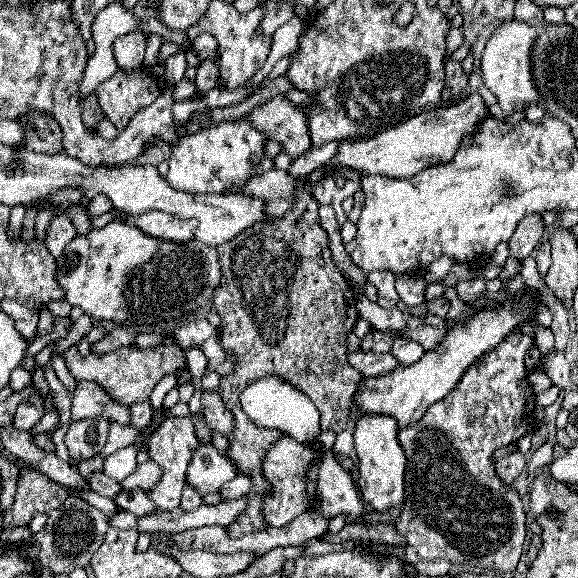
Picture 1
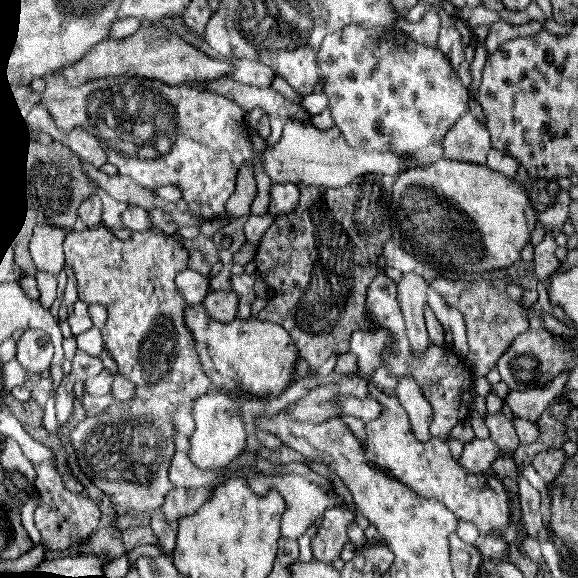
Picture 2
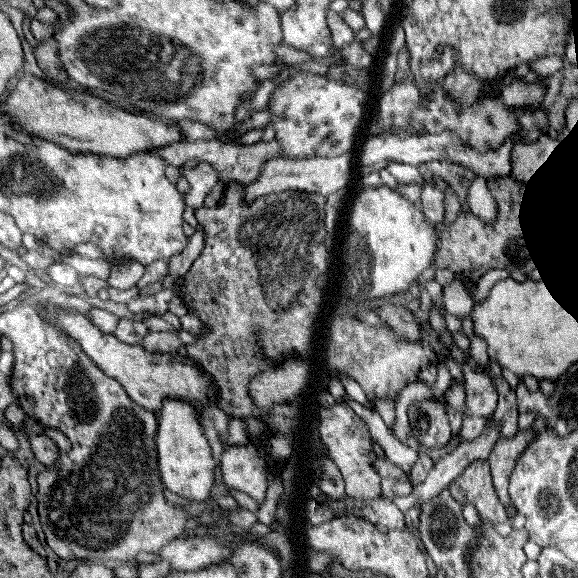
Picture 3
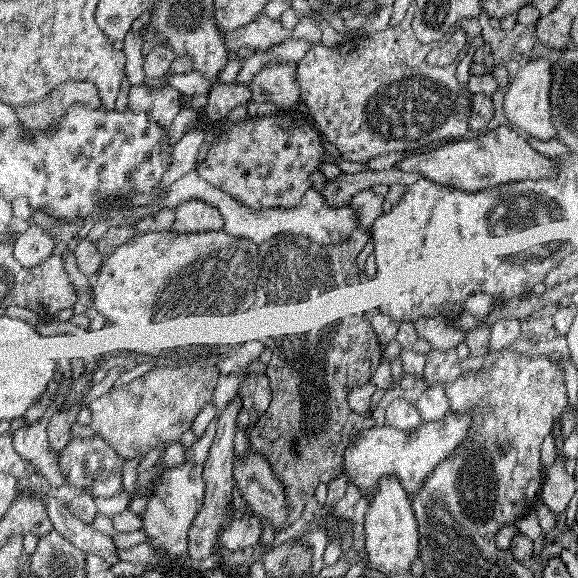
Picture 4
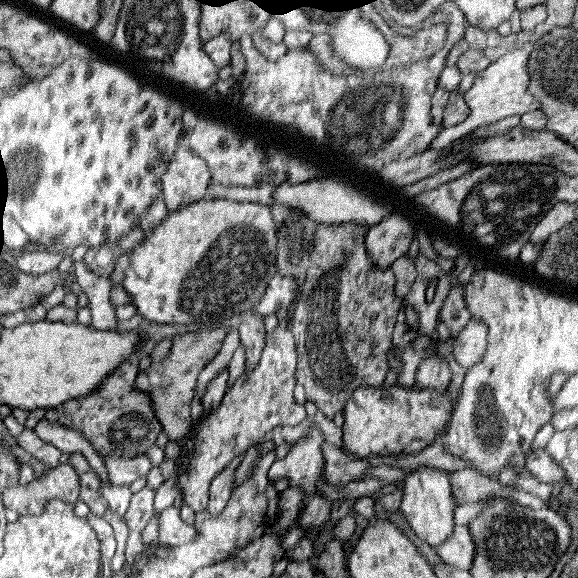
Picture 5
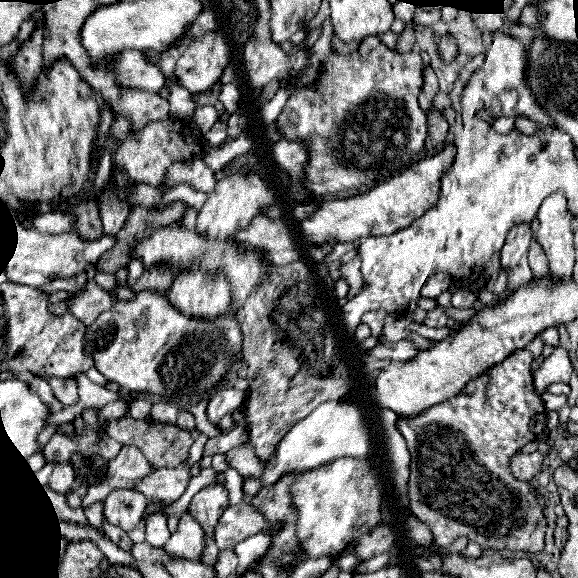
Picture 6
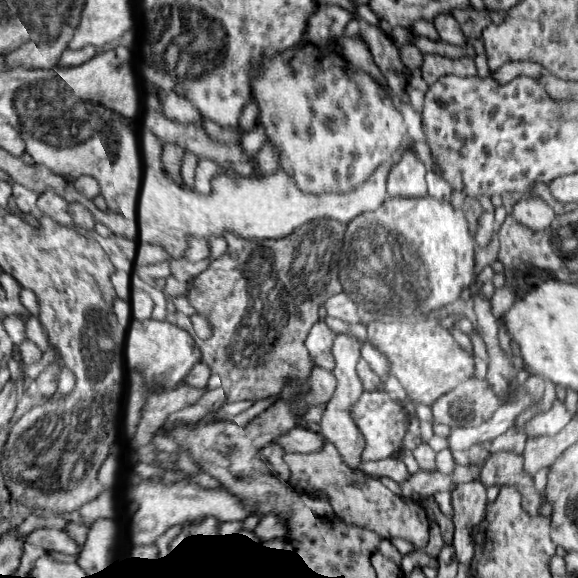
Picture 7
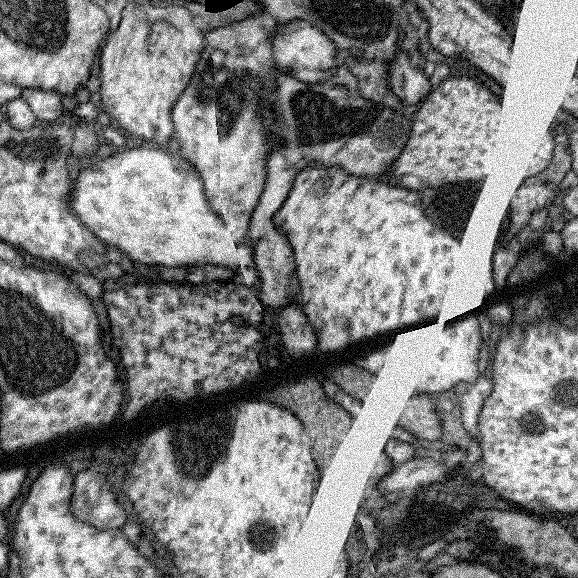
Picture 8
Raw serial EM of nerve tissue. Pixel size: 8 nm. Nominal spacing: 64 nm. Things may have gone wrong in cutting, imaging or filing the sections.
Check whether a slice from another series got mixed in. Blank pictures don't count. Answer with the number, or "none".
8

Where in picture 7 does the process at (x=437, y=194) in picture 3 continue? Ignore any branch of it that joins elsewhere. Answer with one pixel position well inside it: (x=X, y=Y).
(x=485, y=229)

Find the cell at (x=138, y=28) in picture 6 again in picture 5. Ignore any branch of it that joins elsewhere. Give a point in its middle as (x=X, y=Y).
(x=78, y=7)

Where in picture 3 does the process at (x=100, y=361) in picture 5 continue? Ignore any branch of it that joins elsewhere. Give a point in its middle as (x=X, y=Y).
(x=532, y=325)

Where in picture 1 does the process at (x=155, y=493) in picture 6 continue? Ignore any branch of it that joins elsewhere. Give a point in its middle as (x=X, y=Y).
(x=142, y=412)

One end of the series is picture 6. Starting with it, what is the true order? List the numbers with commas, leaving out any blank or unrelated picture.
6, 1, 3, 4, 7, 2, 5

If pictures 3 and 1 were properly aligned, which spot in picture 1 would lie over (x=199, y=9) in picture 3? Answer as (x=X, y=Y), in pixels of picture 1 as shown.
(x=326, y=32)

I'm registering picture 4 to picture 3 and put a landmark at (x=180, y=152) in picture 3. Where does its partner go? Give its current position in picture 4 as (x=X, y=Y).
(x=382, y=181)

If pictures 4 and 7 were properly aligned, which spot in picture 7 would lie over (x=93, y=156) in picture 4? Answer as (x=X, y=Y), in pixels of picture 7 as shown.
(x=497, y=126)

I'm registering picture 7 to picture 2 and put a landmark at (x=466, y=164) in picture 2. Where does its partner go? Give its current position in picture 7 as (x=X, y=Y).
(x=407, y=195)

